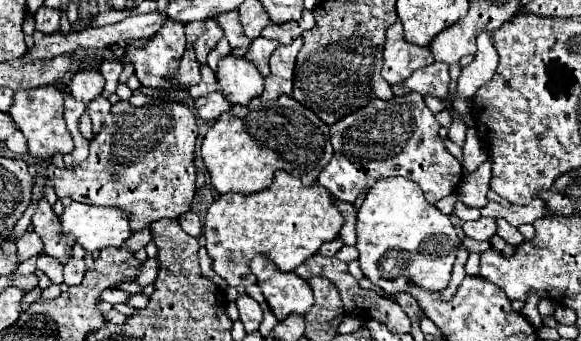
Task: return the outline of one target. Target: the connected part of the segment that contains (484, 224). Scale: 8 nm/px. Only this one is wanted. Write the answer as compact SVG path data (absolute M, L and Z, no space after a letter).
M479 218L475 222L465 222L463 232L465 232L465 236L469 236L473 240L489 240L491 236L497 234L497 220Z

